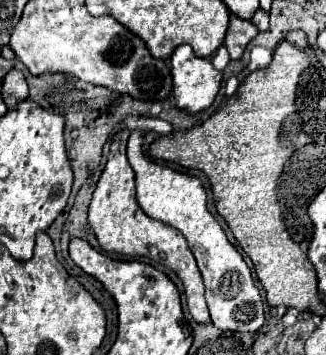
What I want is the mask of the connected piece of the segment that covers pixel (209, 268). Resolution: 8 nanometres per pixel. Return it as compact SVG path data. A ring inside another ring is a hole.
M132 131L128 139L128 161L136 173L136 199L142 211L156 221L176 227L186 237L206 285L206 303L210 309L212 323L222 331L258 331L264 323L260 291L256 289L252 273L244 263L242 255L228 241L220 223L206 209L206 193L200 179L186 173L178 173L146 157L142 151L140 131Z

